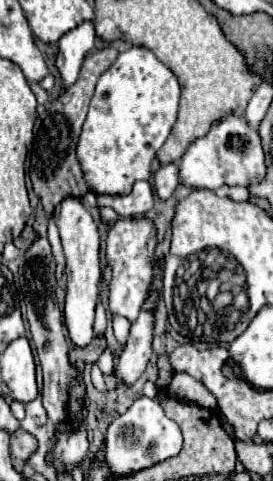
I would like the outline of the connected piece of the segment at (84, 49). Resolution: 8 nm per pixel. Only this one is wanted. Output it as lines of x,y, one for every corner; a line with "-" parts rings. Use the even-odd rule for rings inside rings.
90,21
78,25
76,29
72,29
60,37
56,67
60,71
64,89
68,89
76,83
82,61
84,61
86,53
92,51
92,47
94,47
94,25

